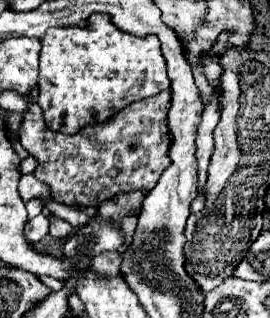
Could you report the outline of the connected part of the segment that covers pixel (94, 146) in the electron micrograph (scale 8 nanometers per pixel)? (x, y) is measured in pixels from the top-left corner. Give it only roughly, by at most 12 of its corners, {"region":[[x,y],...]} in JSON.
{"region":[[164,90],[74,136],[38,91],[20,144],[66,206],[150,192],[170,166]]}

